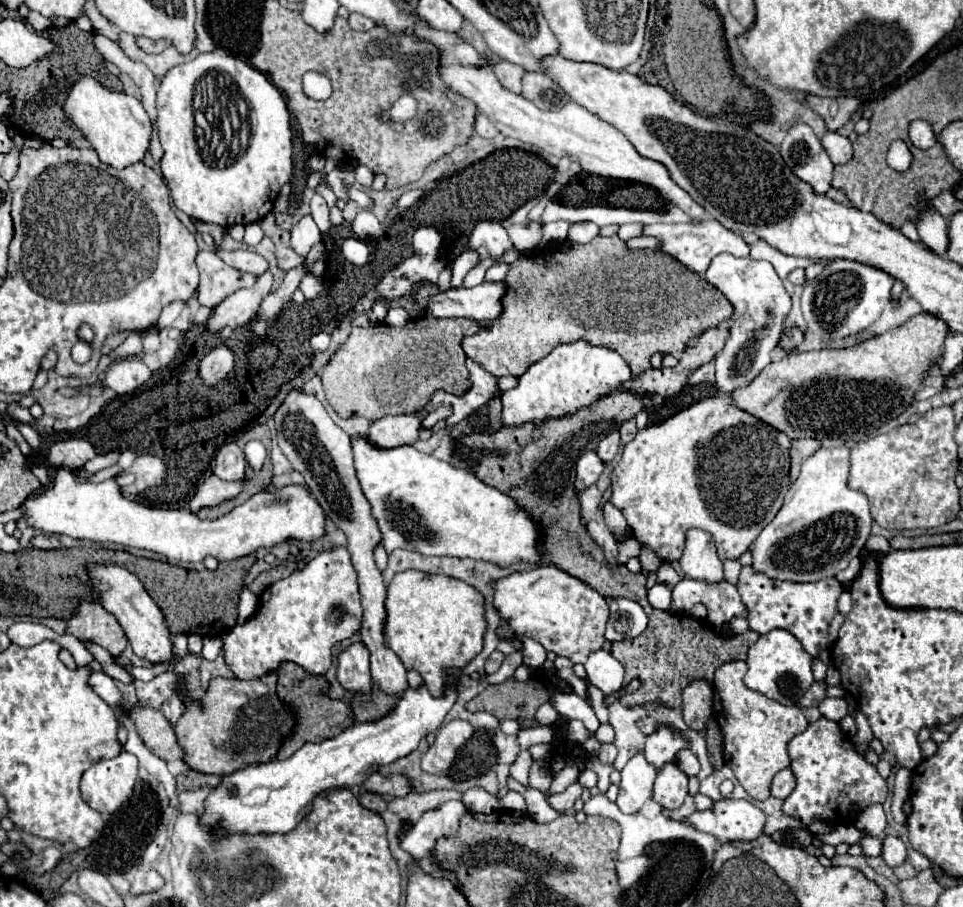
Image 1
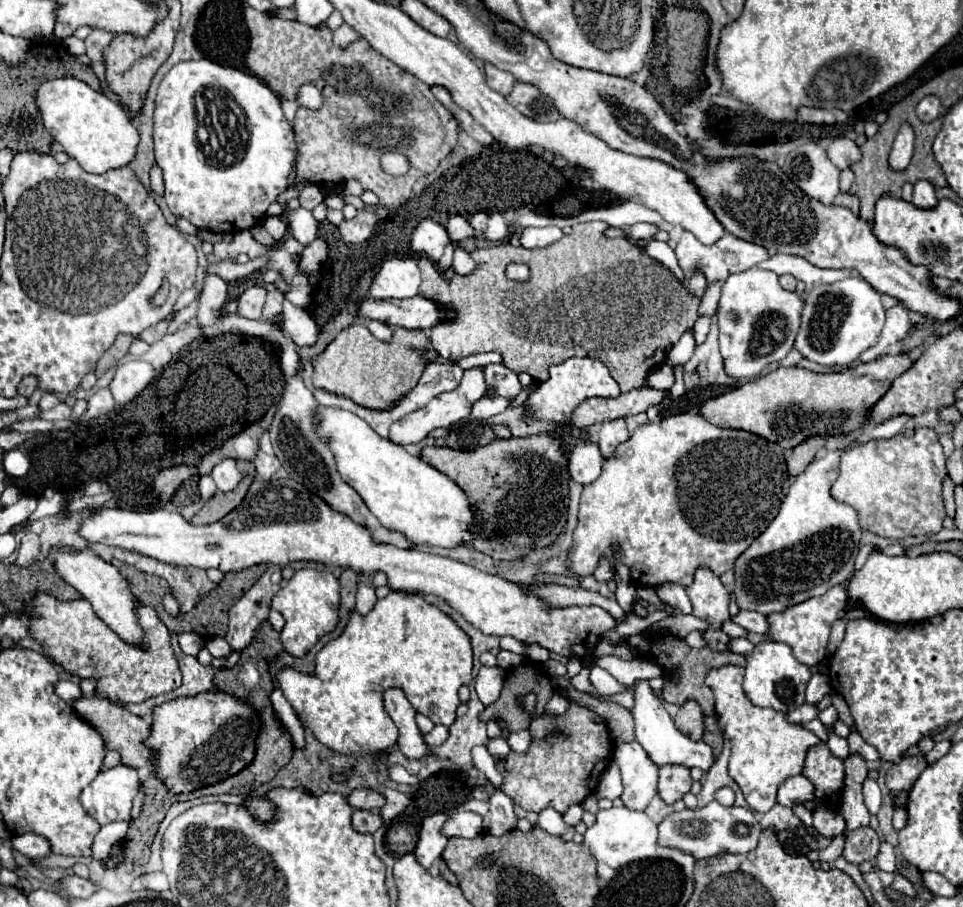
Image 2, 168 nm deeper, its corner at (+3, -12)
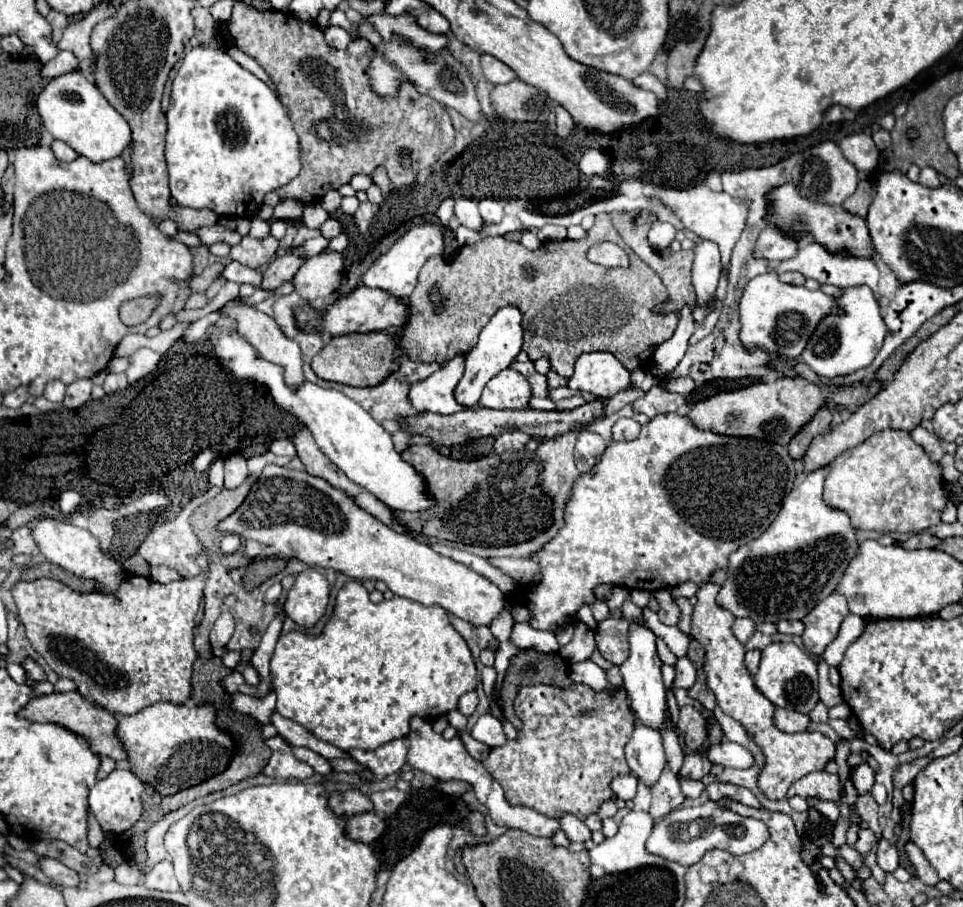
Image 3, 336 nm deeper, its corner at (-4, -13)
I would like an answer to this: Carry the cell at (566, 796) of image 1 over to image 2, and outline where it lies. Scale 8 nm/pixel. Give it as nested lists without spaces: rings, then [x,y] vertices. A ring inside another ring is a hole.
[[[572,804],[572,806],[562,814],[562,818],[564,818],[564,822],[566,822],[568,826],[576,826],[576,824],[582,820],[582,806],[580,806],[580,804]]]

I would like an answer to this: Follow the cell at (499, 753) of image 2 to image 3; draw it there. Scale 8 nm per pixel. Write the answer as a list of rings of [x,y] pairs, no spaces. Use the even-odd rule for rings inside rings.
[[[485,713],[477,719],[477,723],[471,729],[471,737],[483,745],[503,745],[507,741],[501,721],[491,713]]]

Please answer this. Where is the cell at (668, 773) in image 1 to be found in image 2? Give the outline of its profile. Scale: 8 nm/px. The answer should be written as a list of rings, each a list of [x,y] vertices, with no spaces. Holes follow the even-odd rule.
[[[662,766],[658,770],[658,794],[666,804],[674,804],[690,792],[692,778],[686,766]]]

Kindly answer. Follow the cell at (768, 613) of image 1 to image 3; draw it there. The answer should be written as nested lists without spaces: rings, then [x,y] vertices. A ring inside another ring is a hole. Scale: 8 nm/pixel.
[[[831,593],[825,597],[805,619],[805,633],[803,633],[803,643],[811,653],[821,655],[825,647],[835,639],[841,621],[849,615],[847,609],[847,599],[839,593]]]

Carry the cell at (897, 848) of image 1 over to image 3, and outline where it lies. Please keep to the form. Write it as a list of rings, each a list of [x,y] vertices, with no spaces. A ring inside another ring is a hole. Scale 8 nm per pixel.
[[[879,839],[879,843],[877,843],[877,863],[887,873],[895,871],[899,865],[897,847],[893,843],[889,843],[887,839]]]

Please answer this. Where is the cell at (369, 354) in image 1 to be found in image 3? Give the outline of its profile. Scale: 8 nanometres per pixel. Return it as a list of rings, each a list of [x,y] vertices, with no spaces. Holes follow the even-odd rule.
[[[369,331],[369,333],[351,333],[351,335],[339,335],[333,337],[311,361],[313,371],[317,377],[325,381],[337,381],[353,387],[371,387],[371,383],[379,383],[379,379],[385,379],[391,371],[395,371],[395,353],[397,341],[393,335],[381,333],[381,331]]]

